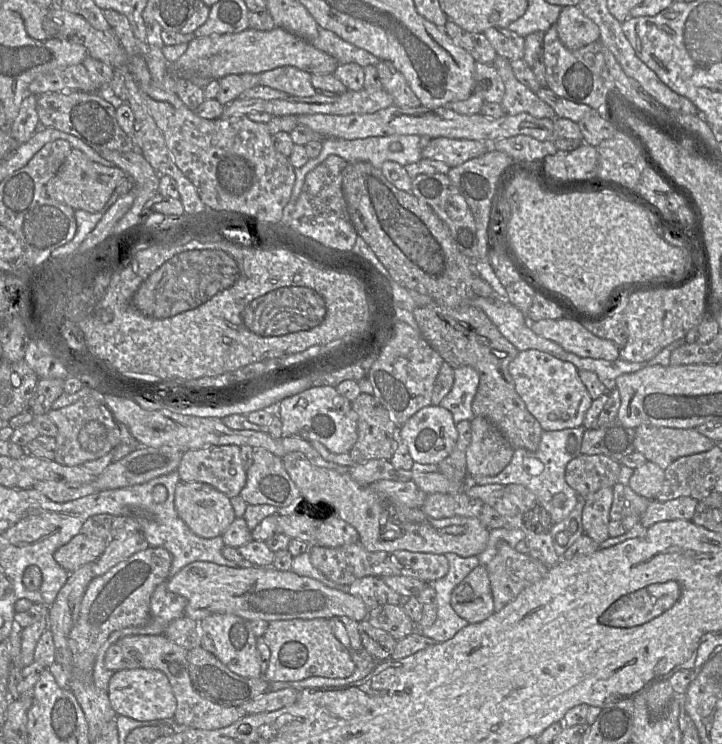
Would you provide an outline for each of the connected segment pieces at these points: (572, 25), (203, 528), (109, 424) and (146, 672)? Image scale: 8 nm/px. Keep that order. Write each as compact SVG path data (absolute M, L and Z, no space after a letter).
M564 6L556 22L561 43L570 51L599 41L598 26L576 6Z
M180 481L174 504L179 517L202 538L221 536L236 518L230 498L202 482Z
M91 395L75 403L53 410L47 415L57 427L56 454L54 461L64 466L81 466L96 460L121 443L121 431L110 409Z
M138 668L114 672L109 680L107 694L116 715L137 721L172 720L177 708L168 678L159 670Z

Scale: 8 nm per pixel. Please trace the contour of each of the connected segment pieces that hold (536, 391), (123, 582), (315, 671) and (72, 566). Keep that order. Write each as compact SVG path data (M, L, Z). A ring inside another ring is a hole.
M529 349L519 352L509 364L509 374L517 394L543 431L577 428L583 425L585 414L593 400L580 380L575 365L548 353Z
M149 546L121 561L101 576L92 578L83 595L78 620L68 637L68 646L72 653L74 665L78 669L89 672L93 678L96 655L110 634L128 627L142 627L149 622L152 593L160 583L168 580L171 564L172 555L167 549Z
M333 619L275 620L263 635L270 649L270 659L264 678L268 682L293 682L318 676L346 678L355 670L349 650L334 636Z
M79 533L54 552L54 559L66 571L72 573L85 564L95 562L105 551L107 544L107 539Z

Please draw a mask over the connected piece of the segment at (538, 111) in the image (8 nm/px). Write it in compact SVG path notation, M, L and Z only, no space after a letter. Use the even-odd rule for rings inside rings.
M497 55L493 65L505 86L501 106L507 115L517 115L524 112L535 118L556 118L552 107L517 80L512 71L510 60Z

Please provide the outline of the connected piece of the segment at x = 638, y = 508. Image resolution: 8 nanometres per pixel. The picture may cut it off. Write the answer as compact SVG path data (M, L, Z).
M618 482L613 487L610 521L619 521L628 516L641 518L650 502L650 499L636 494L628 485Z

